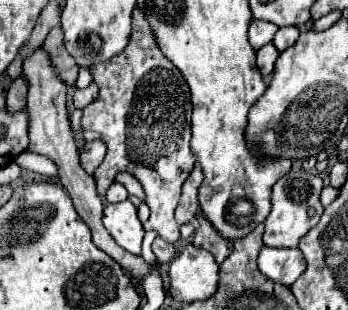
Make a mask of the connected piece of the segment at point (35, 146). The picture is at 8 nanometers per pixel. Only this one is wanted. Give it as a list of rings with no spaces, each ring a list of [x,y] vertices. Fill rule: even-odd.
[[[37,49],[31,57],[27,57],[23,61],[23,77],[25,81],[29,81],[29,95],[27,95],[27,117],[29,117],[29,147],[27,151],[37,153],[37,155],[45,155],[49,159],[53,159],[59,167],[59,179],[61,185],[65,187],[65,191],[69,193],[77,213],[81,215],[81,219],[87,223],[87,227],[91,229],[91,237],[93,243],[105,251],[109,257],[113,257],[129,275],[131,279],[137,281],[137,285],[143,285],[143,279],[153,271],[155,265],[149,265],[143,257],[131,255],[125,249],[121,249],[113,237],[109,237],[107,229],[103,227],[103,201],[95,191],[95,181],[91,175],[87,175],[83,171],[83,167],[79,165],[79,153],[75,147],[75,139],[71,135],[69,129],[69,119],[67,119],[67,109],[65,109],[65,93],[67,87],[65,83],[57,77],[57,71],[51,67],[49,63],[49,55],[43,49]]]

